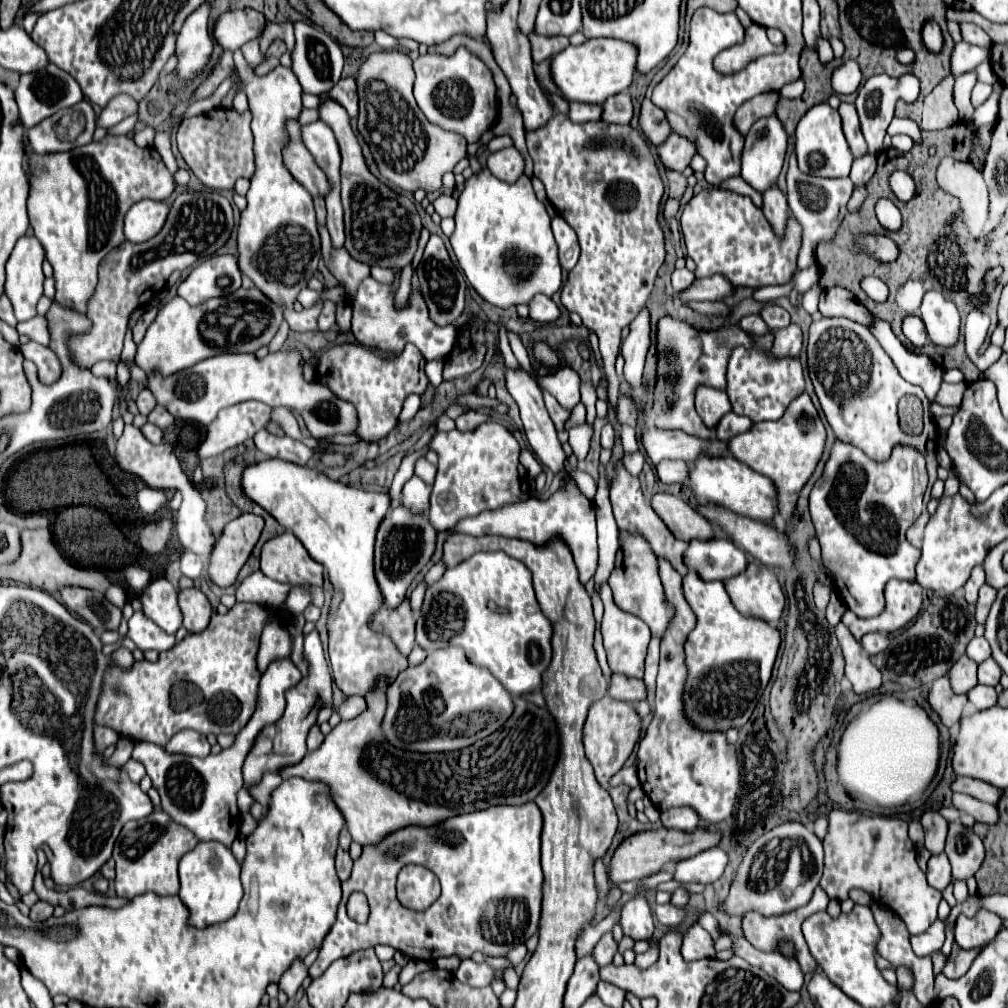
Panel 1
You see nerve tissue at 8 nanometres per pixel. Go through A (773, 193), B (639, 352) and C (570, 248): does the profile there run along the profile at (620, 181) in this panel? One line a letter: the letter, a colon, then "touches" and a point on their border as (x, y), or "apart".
A: apart
B: touches (636, 315)
C: touches (577, 239)

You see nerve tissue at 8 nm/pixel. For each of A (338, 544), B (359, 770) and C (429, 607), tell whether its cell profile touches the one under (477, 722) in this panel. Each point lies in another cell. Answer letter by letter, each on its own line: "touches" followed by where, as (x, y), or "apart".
A: touches (398, 673)
B: touches (433, 752)
C: touches (476, 665)

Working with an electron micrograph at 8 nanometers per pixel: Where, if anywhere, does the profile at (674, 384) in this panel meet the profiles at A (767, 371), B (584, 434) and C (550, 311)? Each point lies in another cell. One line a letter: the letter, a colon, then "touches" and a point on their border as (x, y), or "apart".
A: touches (731, 354)
B: apart
C: apart

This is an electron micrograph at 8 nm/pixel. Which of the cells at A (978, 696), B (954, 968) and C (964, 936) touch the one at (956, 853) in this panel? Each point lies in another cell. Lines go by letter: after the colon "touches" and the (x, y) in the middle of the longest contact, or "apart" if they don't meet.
A: apart
B: apart
C: apart

